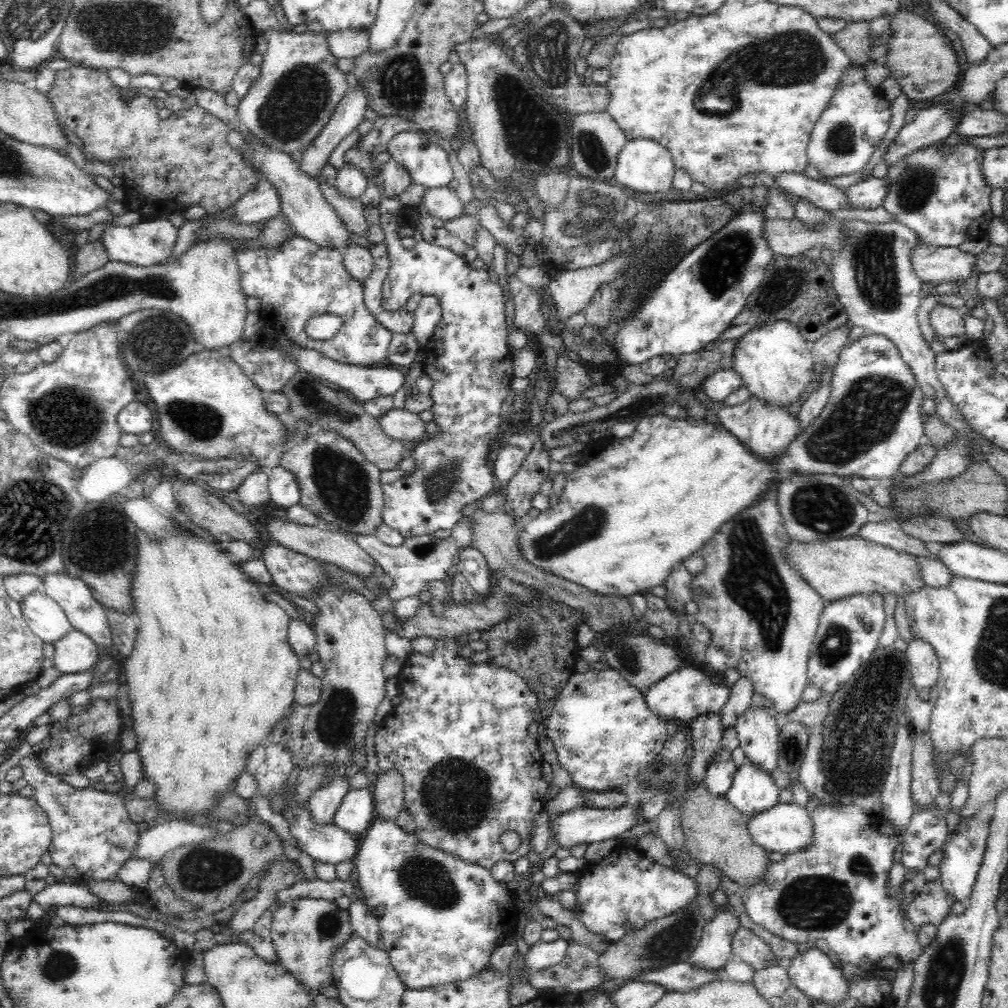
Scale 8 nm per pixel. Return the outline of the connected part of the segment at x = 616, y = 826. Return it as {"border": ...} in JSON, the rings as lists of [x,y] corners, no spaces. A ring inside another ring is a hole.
{"border":[[[637,800],[634,804],[624,804],[616,809],[592,809],[579,807],[575,810],[565,812],[554,820],[554,838],[562,844],[560,848],[570,848],[576,844],[592,844],[592,842],[602,842],[602,840],[617,839],[623,832],[629,828],[634,828],[641,822],[640,802]]]}

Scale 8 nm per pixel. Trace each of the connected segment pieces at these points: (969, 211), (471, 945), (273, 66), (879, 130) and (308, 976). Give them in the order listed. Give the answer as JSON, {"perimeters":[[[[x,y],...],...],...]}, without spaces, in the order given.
{"perimeters":[[[[951,134],[946,144],[954,148],[950,156],[942,156],[936,143],[912,151],[888,170],[892,186],[882,205],[899,223],[916,232],[920,245],[956,247],[964,240],[983,238],[995,217],[989,203],[991,188],[980,173],[984,152],[960,144],[958,134]]],[[[375,818],[366,832],[366,838],[359,844],[357,855],[355,856],[355,867],[358,874],[359,888],[363,892],[362,903],[368,907],[368,910],[378,921],[381,932],[382,948],[388,952],[392,966],[395,968],[400,980],[408,989],[424,990],[430,987],[439,987],[454,981],[465,981],[472,977],[472,974],[478,974],[480,970],[490,962],[492,952],[508,937],[515,938],[518,918],[522,911],[518,908],[518,900],[514,897],[517,890],[514,888],[516,883],[502,883],[492,877],[491,869],[483,866],[470,864],[456,858],[453,854],[432,848],[419,841],[415,835],[404,832],[395,821]]],[[[276,29],[262,30],[257,34],[257,37],[262,37],[268,43],[268,51],[263,56],[260,75],[252,82],[246,96],[239,100],[237,111],[242,127],[248,129],[250,135],[258,139],[258,142],[264,143],[266,147],[284,151],[298,158],[298,154],[304,152],[328,125],[339,102],[349,90],[346,74],[339,70],[337,59],[329,52],[327,34],[328,32],[324,31],[318,34],[309,31],[297,34]]],[[[852,66],[848,74],[842,78],[841,87],[836,90],[834,98],[829,102],[828,108],[820,116],[812,135],[809,138],[807,155],[809,163],[816,167],[824,179],[848,176],[860,172],[874,151],[880,146],[888,132],[892,111],[891,102],[884,99],[884,93],[880,88],[872,90],[866,80],[864,80],[864,70],[862,66]]],[[[296,898],[280,905],[273,912],[271,920],[271,936],[277,964],[291,973],[308,992],[322,994],[322,989],[333,985],[331,956],[354,934],[349,911],[341,909],[334,900]]]]}

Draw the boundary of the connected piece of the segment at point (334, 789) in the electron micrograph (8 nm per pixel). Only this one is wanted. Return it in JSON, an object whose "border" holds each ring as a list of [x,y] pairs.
{"border":[[[333,777],[326,785],[317,788],[309,798],[307,809],[318,825],[334,824],[334,817],[348,792],[348,781],[344,777]]]}

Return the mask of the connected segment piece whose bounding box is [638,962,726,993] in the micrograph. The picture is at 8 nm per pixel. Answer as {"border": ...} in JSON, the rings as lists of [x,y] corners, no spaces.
{"border":[[[677,962],[656,970],[644,971],[638,975],[638,980],[643,983],[658,984],[660,987],[664,987],[664,993],[672,991],[684,993],[697,989],[704,983],[726,979],[722,970],[723,966],[718,970],[707,970],[707,968],[692,966],[687,962]]]}

